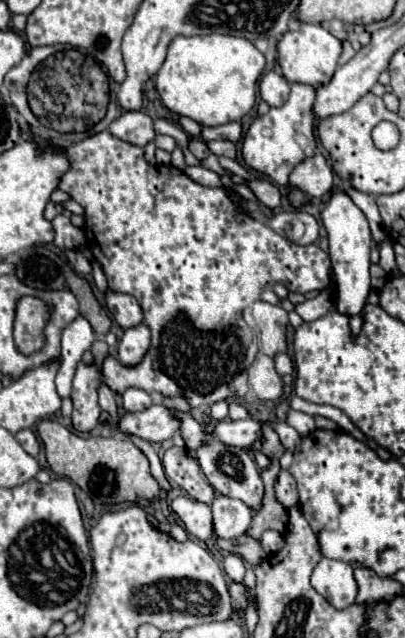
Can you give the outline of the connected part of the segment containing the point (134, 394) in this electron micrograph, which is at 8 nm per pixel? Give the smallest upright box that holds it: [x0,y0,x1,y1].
[123,389,151,411]

